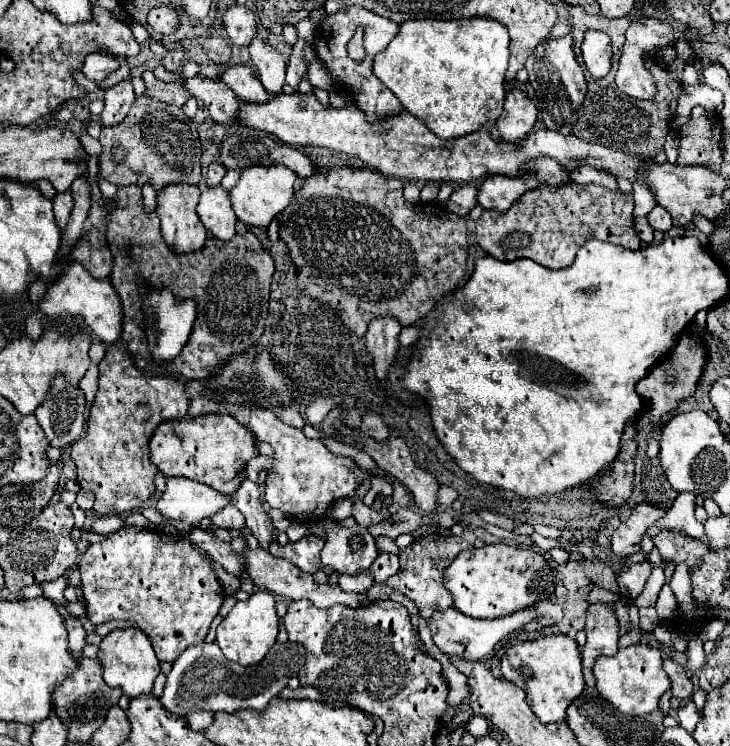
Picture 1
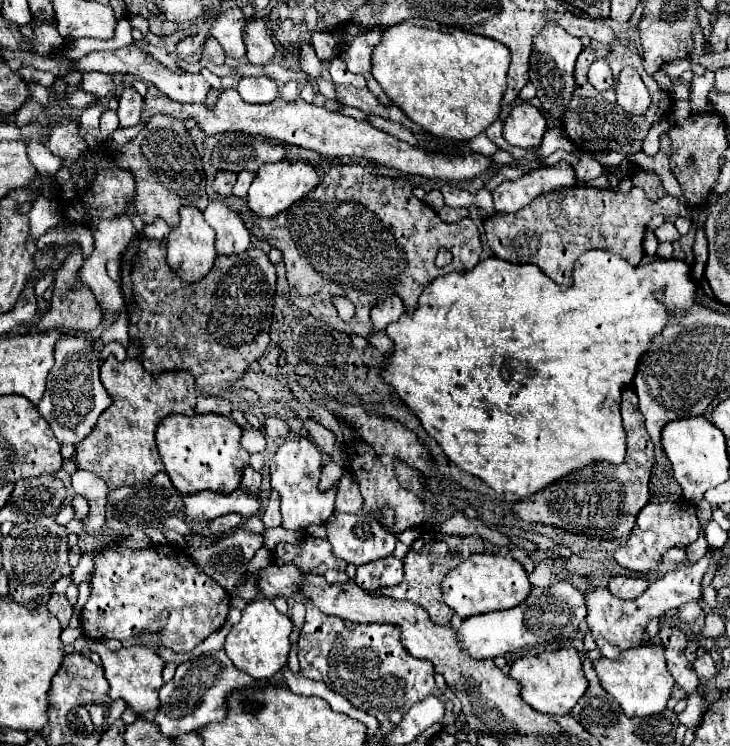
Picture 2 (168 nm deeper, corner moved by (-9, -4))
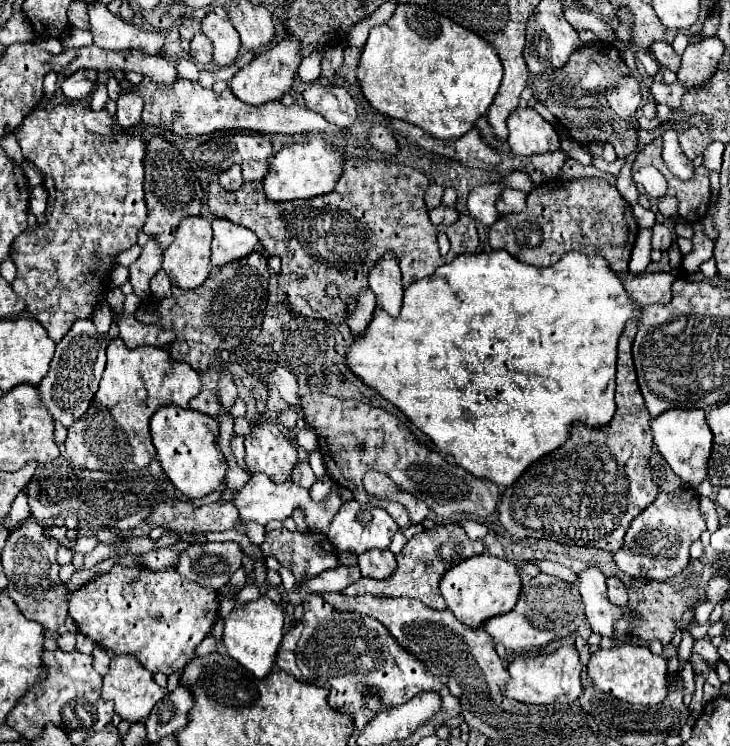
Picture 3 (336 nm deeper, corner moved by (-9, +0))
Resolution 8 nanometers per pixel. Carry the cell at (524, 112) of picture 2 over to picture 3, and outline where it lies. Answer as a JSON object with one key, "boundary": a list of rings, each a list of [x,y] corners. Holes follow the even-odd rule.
{"boundary":[[[528,106],[516,108],[508,116],[508,144],[514,154],[532,156],[558,150],[560,138],[554,132],[552,124]]]}

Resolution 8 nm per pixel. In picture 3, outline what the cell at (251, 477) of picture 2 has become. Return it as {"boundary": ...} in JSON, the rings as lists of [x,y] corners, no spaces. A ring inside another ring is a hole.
{"boundary":[[[234,436],[232,442],[230,442],[230,446],[232,446],[232,452],[234,452],[236,460],[238,460],[238,466],[240,466],[246,474],[250,474],[246,462],[244,462],[244,438],[242,438],[242,436]]]}

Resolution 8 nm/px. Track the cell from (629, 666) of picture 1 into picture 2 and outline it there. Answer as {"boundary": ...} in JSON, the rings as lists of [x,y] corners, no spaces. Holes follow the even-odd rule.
{"boundary":[[[646,642],[636,648],[624,650],[616,660],[602,656],[602,658],[594,660],[592,664],[598,674],[600,686],[618,700],[618,704],[622,706],[626,716],[650,716],[650,714],[658,714],[666,708],[666,702],[668,702],[672,686],[674,686],[674,678],[666,670],[664,650],[660,644]]]}

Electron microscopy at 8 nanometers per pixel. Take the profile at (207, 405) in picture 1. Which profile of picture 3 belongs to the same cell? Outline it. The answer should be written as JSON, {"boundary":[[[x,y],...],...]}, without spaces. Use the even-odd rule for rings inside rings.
{"boundary":[[[202,390],[202,392],[190,402],[190,408],[192,408],[192,410],[198,410],[198,412],[204,412],[204,414],[208,414],[208,416],[218,416],[220,410],[222,410],[220,396],[218,396],[216,392]]]}

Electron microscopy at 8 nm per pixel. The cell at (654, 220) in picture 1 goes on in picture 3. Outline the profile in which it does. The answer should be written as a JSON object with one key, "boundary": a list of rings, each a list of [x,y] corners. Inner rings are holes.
{"boundary":[[[654,224],[652,228],[652,248],[658,248],[662,252],[666,252],[672,246],[672,232],[666,224]]]}

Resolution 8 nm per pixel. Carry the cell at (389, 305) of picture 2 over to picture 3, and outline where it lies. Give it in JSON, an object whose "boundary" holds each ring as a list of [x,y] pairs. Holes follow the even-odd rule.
{"boundary":[[[386,254],[382,258],[382,262],[372,268],[370,290],[376,294],[376,306],[378,308],[388,312],[390,316],[400,314],[404,288],[400,284],[398,260],[392,258],[392,254]]]}

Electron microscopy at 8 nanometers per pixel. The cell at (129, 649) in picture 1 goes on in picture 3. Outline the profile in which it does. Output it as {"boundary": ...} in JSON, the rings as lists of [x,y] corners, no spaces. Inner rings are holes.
{"boundary":[[[116,654],[112,658],[110,664],[110,672],[104,676],[104,686],[102,686],[102,694],[104,700],[112,700],[114,702],[114,710],[130,722],[138,722],[148,718],[152,706],[164,696],[164,690],[156,684],[154,680],[154,672],[150,672],[146,666],[140,664],[140,660],[132,654]]]}

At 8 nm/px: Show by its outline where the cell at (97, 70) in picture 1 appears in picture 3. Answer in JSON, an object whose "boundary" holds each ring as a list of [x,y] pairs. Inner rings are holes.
{"boundary":[[[78,70],[62,82],[62,92],[70,100],[84,100],[90,96],[90,92],[96,88],[96,84],[98,84],[96,70]]]}

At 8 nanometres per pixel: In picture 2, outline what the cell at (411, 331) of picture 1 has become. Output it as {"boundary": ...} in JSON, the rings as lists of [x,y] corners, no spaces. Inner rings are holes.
{"boundary":[[[374,330],[370,336],[368,336],[368,342],[374,346],[374,348],[378,348],[380,352],[392,352],[392,348],[394,348],[394,344],[392,344],[392,340],[384,334],[384,332],[378,332],[378,330]]]}

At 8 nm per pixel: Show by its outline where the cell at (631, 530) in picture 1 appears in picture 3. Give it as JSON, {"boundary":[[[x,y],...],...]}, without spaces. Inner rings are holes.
{"boundary":[[[678,488],[672,494],[660,492],[656,500],[642,510],[640,516],[630,524],[624,544],[618,552],[614,552],[614,560],[618,568],[634,578],[652,578],[666,580],[684,570],[690,560],[688,548],[700,534],[706,530],[704,516],[698,510],[698,494],[688,488]]]}

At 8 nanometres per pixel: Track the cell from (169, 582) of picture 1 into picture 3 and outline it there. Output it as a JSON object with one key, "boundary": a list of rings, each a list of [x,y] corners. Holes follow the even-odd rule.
{"boundary":[[[114,564],[108,572],[72,592],[70,600],[70,616],[80,634],[116,654],[136,654],[148,670],[168,676],[192,660],[194,648],[212,632],[218,608],[220,598],[214,588],[184,578],[174,566],[150,570]]]}

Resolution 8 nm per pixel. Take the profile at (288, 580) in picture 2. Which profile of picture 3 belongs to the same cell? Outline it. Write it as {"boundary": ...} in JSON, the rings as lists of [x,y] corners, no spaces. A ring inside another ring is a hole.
{"boundary":[[[338,566],[328,572],[324,570],[314,578],[304,578],[300,588],[306,588],[310,592],[340,592],[356,580],[360,580],[358,566]]]}

